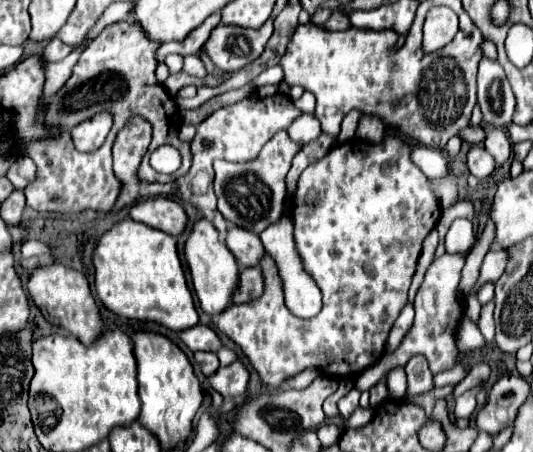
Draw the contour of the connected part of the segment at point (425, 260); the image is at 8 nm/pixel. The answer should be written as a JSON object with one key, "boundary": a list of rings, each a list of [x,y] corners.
{"boundary":[[[433,229],[423,242],[422,252],[418,260],[416,271],[412,277],[412,283],[408,291],[408,301],[413,303],[415,295],[424,280],[425,273],[434,259],[434,253],[439,243],[439,235]]]}

